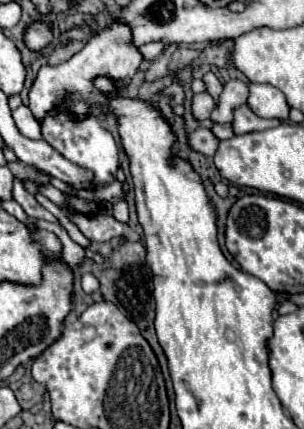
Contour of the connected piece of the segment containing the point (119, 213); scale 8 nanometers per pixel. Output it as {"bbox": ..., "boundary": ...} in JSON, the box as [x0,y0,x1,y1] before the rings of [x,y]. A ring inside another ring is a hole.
{"bbox":[113,199,129,223],"boundary":[[[121,199],[117,203],[113,203],[113,217],[127,223],[129,221],[129,207],[127,207],[127,201]]]}

